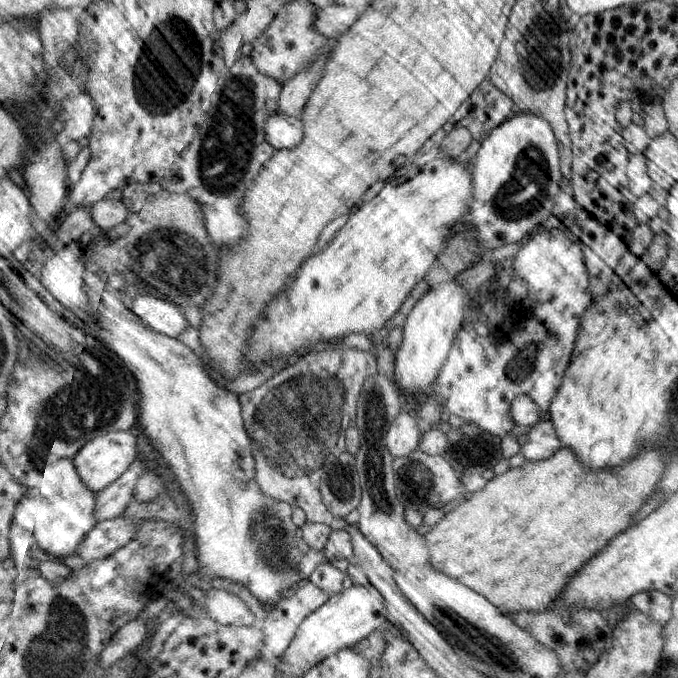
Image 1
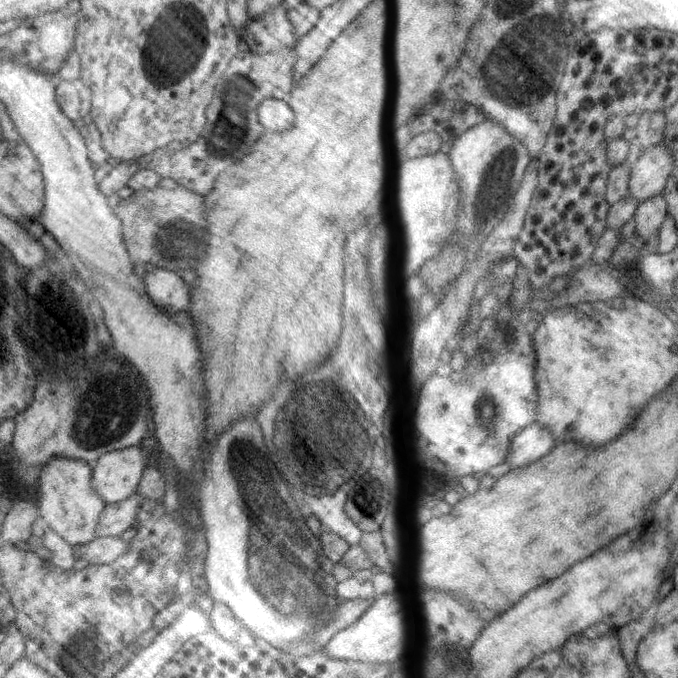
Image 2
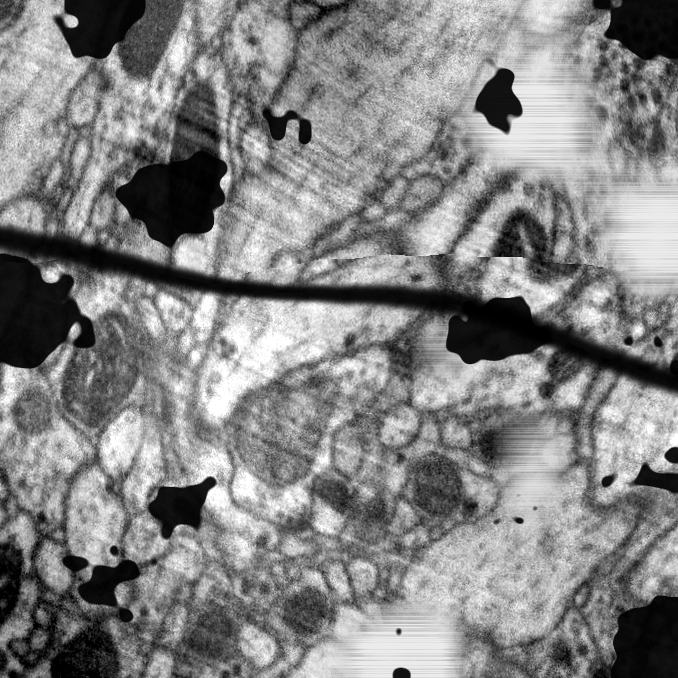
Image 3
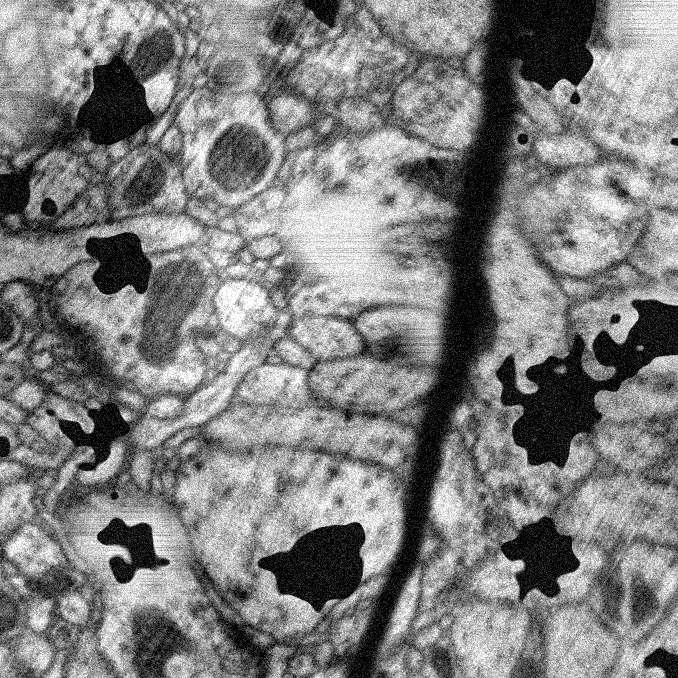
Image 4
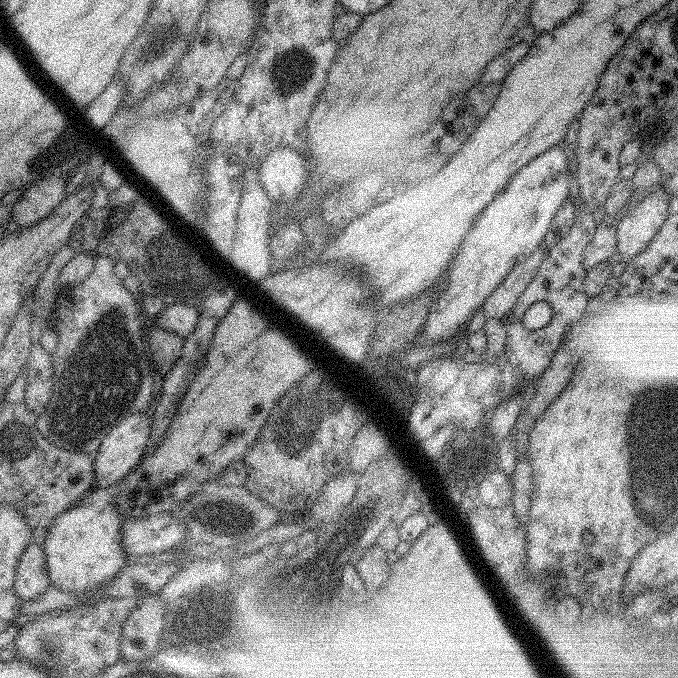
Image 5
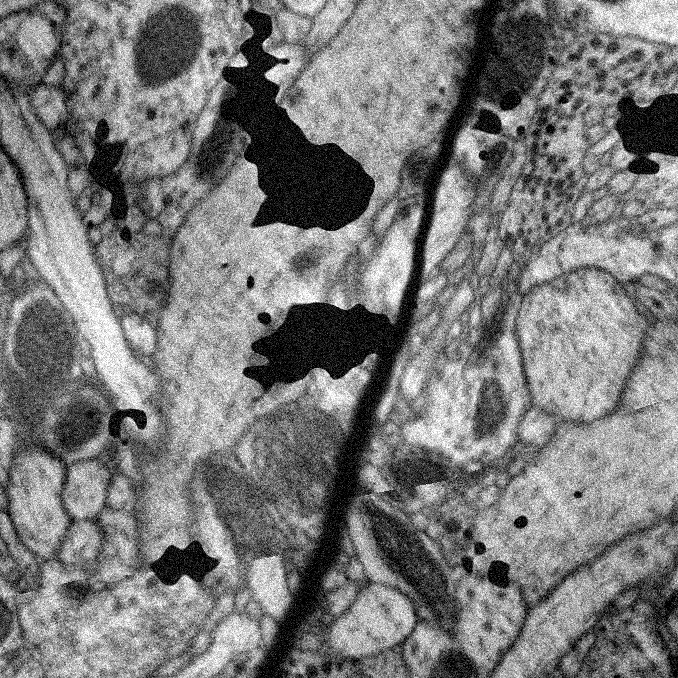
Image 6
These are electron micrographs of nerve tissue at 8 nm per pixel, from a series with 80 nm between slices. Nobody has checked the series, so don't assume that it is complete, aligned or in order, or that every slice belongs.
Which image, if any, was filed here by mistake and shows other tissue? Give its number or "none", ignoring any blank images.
4

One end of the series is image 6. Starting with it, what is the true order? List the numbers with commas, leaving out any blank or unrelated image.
6, 2, 1, 3, 5

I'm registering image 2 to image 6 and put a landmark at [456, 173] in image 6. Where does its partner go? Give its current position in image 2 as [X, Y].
[460, 173]

